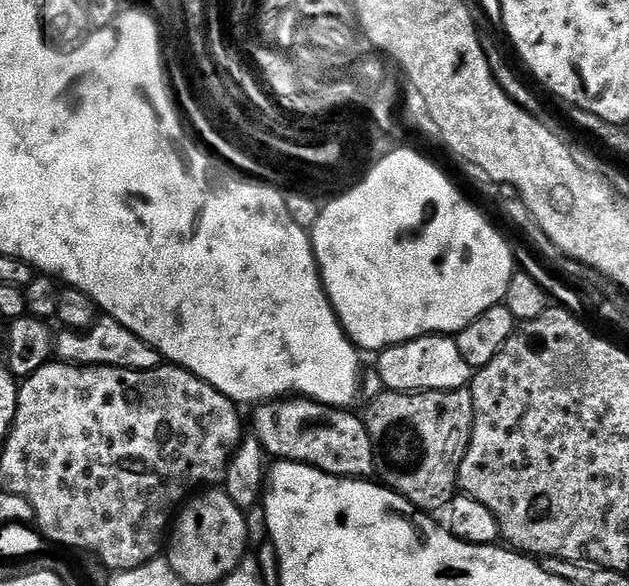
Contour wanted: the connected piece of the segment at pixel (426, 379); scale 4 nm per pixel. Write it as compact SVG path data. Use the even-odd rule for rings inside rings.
M425 337L398 347L389 347L379 356L380 379L389 392L398 395L425 393L460 393L471 384L474 369L452 337Z

